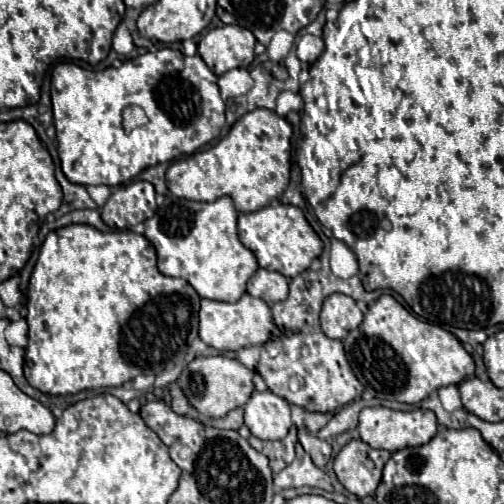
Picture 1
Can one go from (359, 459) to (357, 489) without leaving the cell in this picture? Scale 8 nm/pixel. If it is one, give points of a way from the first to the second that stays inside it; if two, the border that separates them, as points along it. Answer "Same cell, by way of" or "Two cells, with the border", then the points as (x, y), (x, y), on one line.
Same cell, by way of (357, 484)

